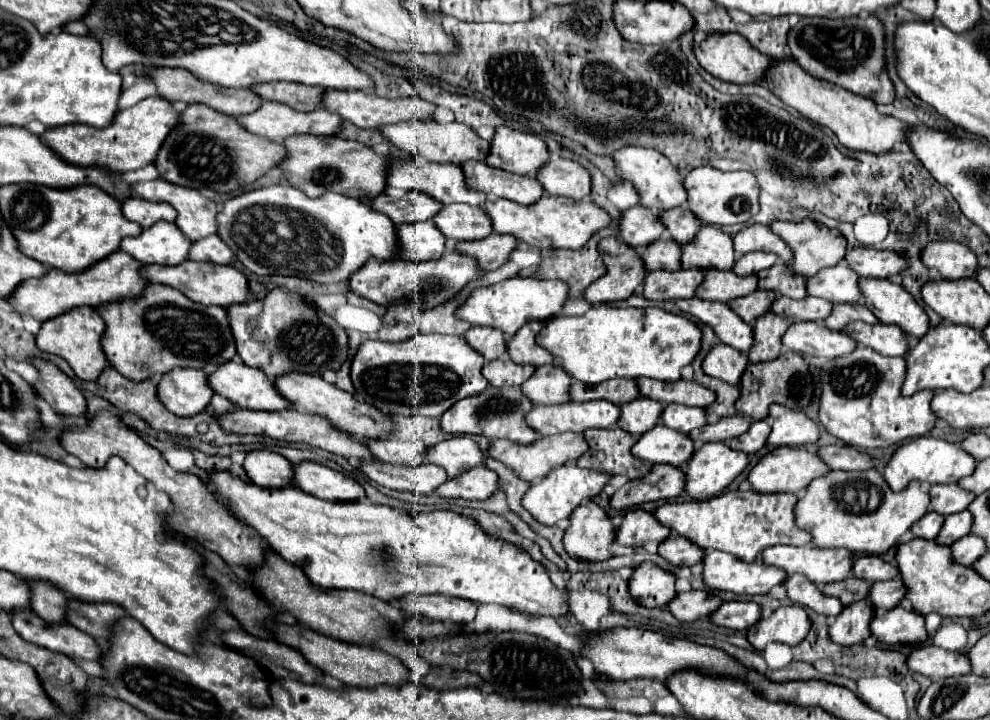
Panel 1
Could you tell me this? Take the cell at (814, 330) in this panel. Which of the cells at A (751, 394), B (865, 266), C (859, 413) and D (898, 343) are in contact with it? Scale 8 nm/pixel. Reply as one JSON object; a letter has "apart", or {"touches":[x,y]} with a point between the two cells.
{"A":{"touches":[795,351]},"B":"apart","C":{"touches":[844,355]},"D":{"touches":[851,337]}}

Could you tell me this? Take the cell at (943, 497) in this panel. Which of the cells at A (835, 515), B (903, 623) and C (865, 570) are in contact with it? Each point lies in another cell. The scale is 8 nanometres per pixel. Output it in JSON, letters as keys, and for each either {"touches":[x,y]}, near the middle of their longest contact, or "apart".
{"A":{"touches":[929,497]},"B":"apart","C":"apart"}

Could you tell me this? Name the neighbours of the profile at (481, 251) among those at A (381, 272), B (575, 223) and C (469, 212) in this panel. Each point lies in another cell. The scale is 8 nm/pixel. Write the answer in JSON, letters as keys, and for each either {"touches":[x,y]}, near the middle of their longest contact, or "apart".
{"A":{"touches":[473,257]},"B":{"touches":[507,233]},"C":{"touches":[476,240]}}

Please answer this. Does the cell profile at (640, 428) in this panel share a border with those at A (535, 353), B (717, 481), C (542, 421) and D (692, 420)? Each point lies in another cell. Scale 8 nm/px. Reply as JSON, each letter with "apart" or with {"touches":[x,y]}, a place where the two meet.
{"A":"apart","B":"apart","C":{"touches":[619,416]},"D":{"touches":[662,414]}}

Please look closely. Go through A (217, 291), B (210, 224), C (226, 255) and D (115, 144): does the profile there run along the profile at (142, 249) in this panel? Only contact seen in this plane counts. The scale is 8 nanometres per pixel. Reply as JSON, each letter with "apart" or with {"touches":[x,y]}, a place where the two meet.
{"A":{"touches":[167,265]},"B":{"touches":[183,232]},"C":{"touches":[189,250]},"D":"apart"}

